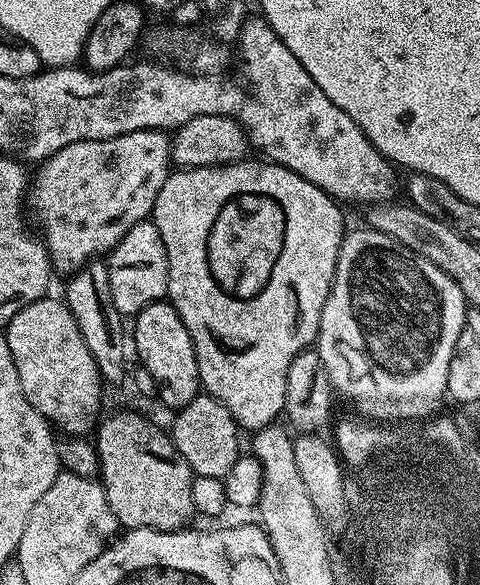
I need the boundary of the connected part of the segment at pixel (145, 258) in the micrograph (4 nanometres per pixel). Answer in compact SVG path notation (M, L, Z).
M151 219L138 222L134 226L130 226L130 230L126 234L126 238L122 238L122 242L118 242L118 246L114 246L112 251L107 253L106 263L108 273L110 274L110 298L114 298L114 306L125 318L135 318L146 306L161 303L168 294L168 259L166 258L166 246L162 242L162 234L158 234L158 226L154 226Z

